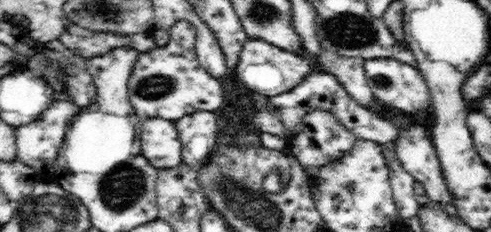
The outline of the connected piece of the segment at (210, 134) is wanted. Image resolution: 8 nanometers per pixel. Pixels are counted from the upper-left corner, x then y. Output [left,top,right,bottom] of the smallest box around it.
[175,111,219,170]

